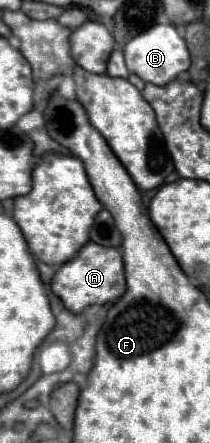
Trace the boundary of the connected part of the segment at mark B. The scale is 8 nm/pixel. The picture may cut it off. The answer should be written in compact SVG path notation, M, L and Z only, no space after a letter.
M156 23L150 29L132 37L124 47L124 57L132 73L136 73L146 83L154 83L154 85L168 85L190 67L190 53L186 41L182 39L180 31L170 23Z

